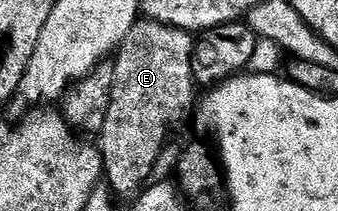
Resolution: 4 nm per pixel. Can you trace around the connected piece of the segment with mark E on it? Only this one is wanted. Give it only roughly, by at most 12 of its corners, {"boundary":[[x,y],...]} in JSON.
{"boundary":[[138,20],[116,49],[103,178],[136,195],[194,105],[194,39]]}

